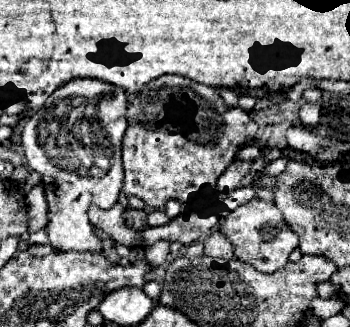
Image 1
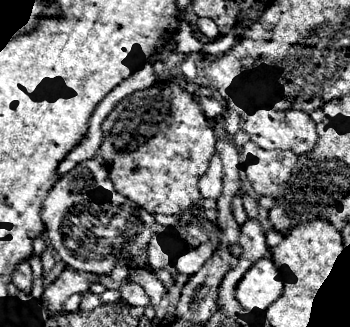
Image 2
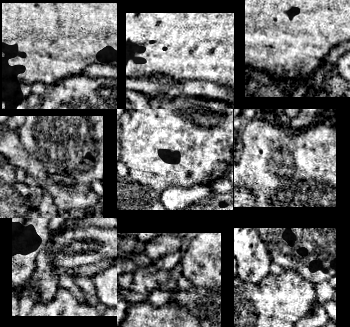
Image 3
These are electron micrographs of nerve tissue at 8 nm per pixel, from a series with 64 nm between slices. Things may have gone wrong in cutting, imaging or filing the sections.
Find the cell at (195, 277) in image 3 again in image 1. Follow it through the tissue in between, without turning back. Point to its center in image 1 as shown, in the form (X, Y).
(216, 246)

